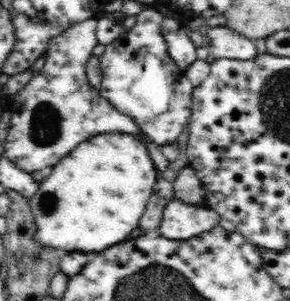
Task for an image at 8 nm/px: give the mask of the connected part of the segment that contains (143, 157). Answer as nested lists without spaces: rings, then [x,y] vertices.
[[[99,134],[80,142],[45,172],[28,204],[35,224],[35,241],[60,254],[99,253],[121,243],[139,227],[155,185],[155,167],[147,146],[134,134]]]

